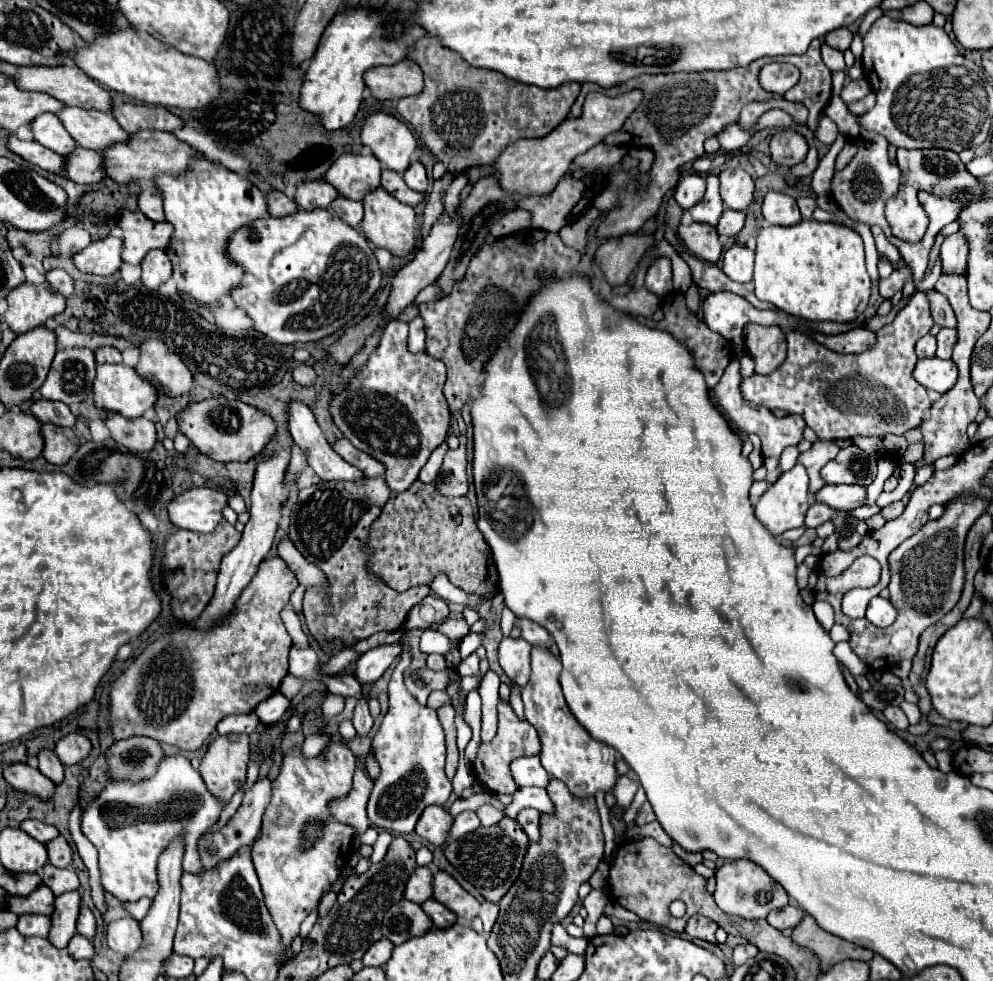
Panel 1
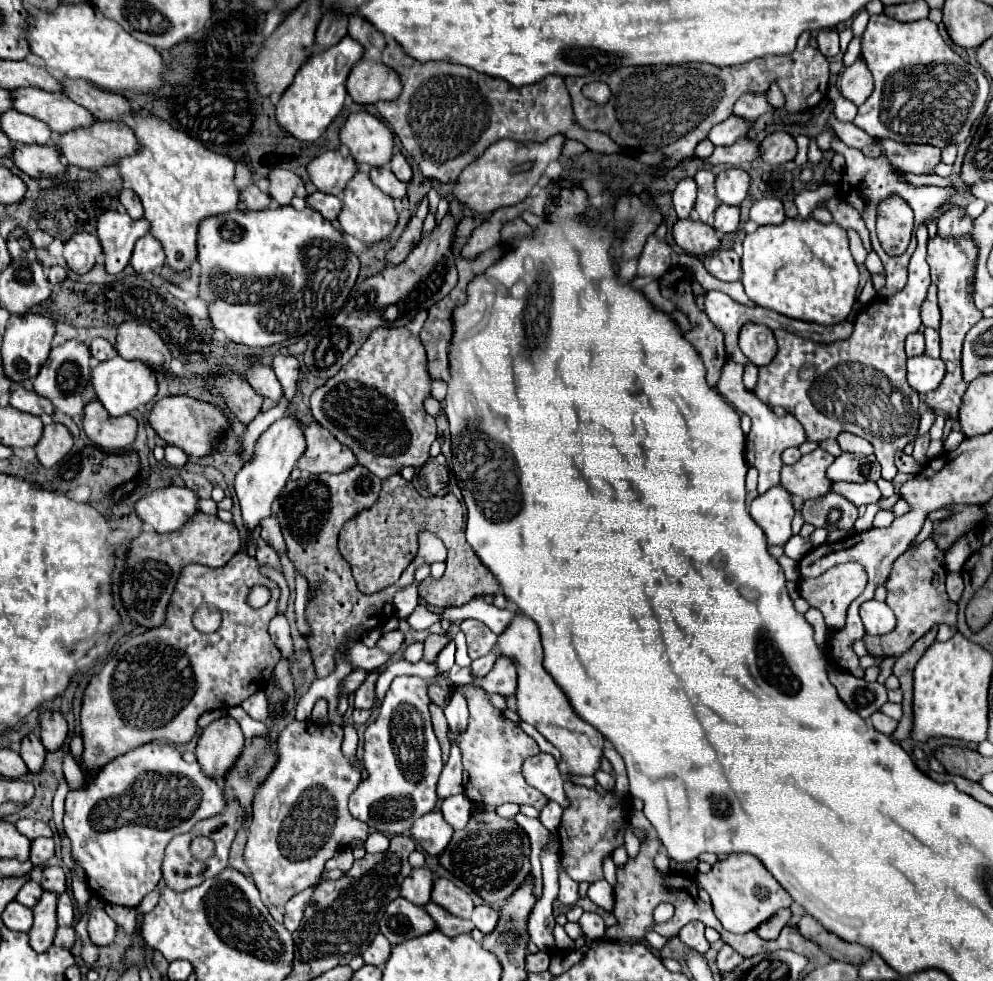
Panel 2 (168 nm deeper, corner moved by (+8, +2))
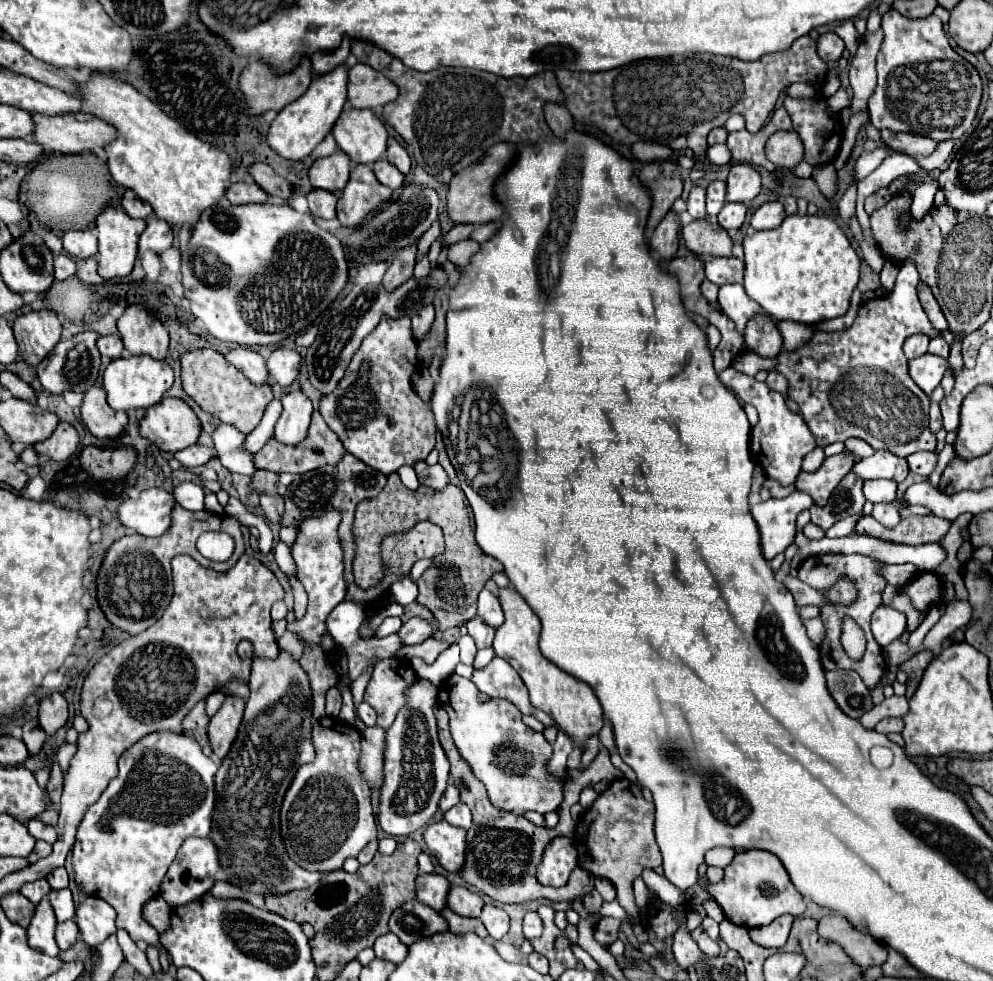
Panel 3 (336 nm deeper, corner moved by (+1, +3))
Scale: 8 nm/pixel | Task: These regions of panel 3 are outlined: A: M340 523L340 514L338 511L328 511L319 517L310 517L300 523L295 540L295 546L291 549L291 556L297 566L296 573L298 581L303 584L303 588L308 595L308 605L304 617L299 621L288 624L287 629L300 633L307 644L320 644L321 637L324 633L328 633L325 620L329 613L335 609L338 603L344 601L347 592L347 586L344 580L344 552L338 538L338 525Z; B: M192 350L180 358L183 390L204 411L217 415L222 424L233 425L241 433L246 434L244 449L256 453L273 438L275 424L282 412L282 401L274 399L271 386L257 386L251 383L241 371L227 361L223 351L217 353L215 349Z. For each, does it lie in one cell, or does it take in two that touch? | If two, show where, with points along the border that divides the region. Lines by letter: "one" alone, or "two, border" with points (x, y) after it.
A: one
B: two, border (273, 398), (266, 405), (258, 425), (246, 434)

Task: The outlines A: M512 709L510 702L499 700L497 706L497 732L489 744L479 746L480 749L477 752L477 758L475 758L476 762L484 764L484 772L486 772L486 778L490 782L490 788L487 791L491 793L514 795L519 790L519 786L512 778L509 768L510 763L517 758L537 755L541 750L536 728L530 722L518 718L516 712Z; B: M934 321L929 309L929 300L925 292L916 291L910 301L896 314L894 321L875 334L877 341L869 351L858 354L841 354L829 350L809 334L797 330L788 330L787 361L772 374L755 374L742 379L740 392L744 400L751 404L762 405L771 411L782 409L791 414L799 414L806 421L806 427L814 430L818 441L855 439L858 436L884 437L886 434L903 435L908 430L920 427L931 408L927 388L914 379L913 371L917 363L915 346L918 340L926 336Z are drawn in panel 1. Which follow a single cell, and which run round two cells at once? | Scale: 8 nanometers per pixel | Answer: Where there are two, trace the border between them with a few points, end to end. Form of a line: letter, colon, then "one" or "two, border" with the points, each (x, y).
A: one
B: one

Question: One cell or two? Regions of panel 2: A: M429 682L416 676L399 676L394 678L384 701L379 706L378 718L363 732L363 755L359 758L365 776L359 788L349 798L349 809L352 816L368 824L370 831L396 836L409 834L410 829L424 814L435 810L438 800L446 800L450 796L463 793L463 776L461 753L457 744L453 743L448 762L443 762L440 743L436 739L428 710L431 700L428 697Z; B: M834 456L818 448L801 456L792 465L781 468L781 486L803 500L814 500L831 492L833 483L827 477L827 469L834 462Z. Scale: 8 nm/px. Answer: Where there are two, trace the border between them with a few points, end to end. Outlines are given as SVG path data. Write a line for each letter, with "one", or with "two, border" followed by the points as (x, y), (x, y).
A: two, border (445, 763), (442, 766), (435, 786), (435, 794), (438, 799)
B: one

